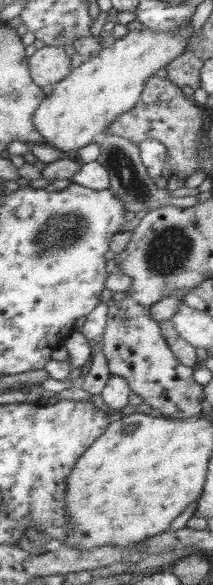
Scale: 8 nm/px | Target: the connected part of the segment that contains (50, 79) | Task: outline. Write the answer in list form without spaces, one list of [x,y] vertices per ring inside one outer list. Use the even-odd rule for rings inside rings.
[[[43,46],[28,59],[28,70],[39,87],[54,86],[72,70],[71,57],[63,46]]]

